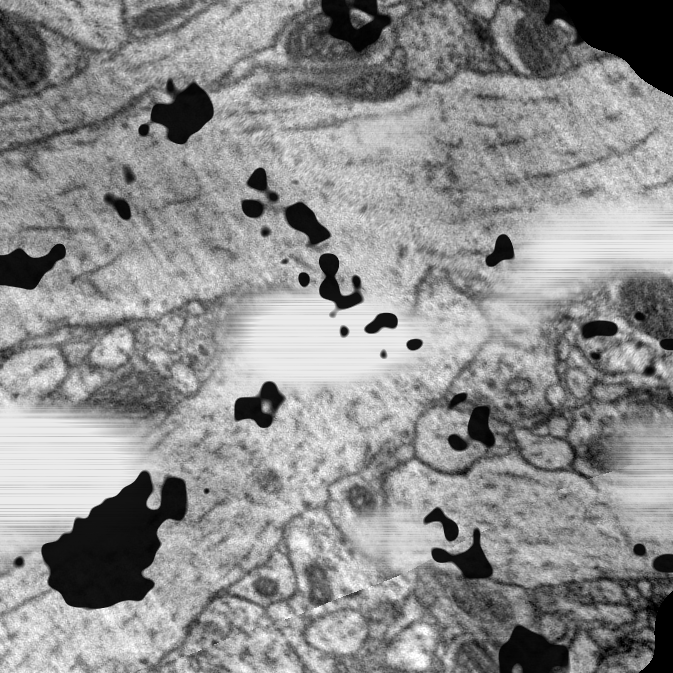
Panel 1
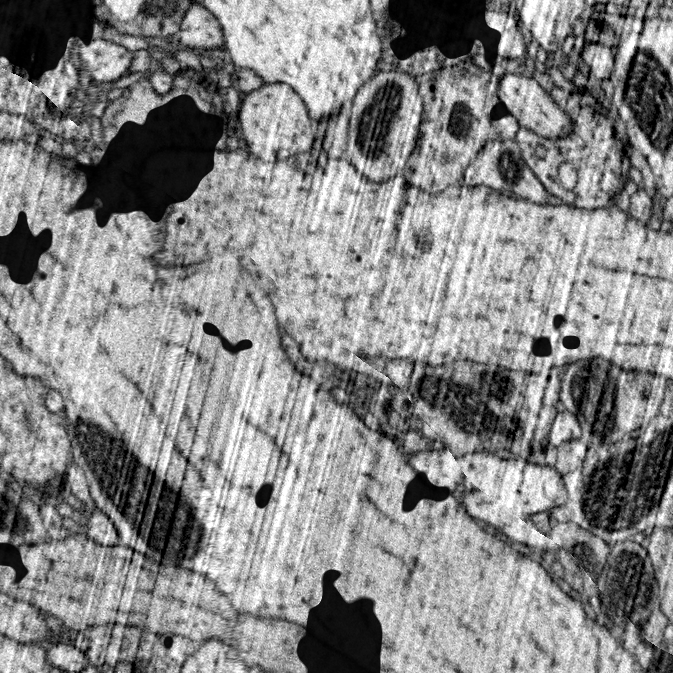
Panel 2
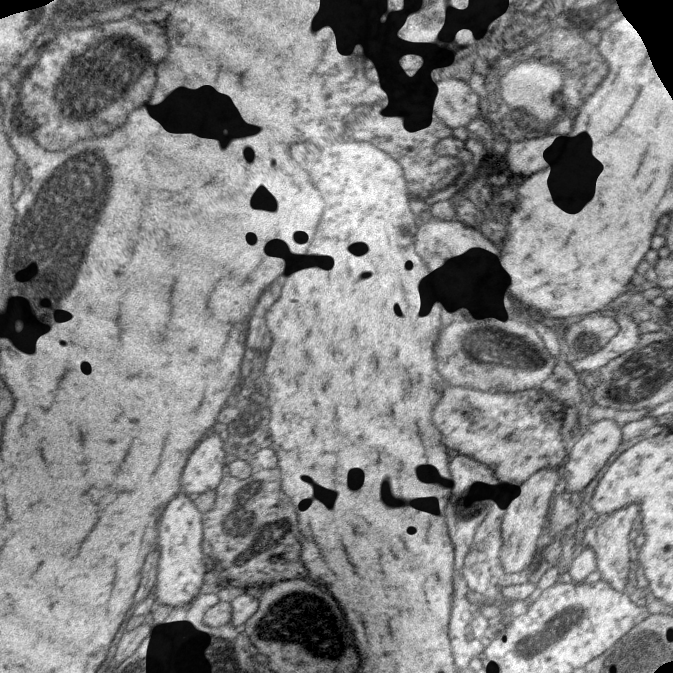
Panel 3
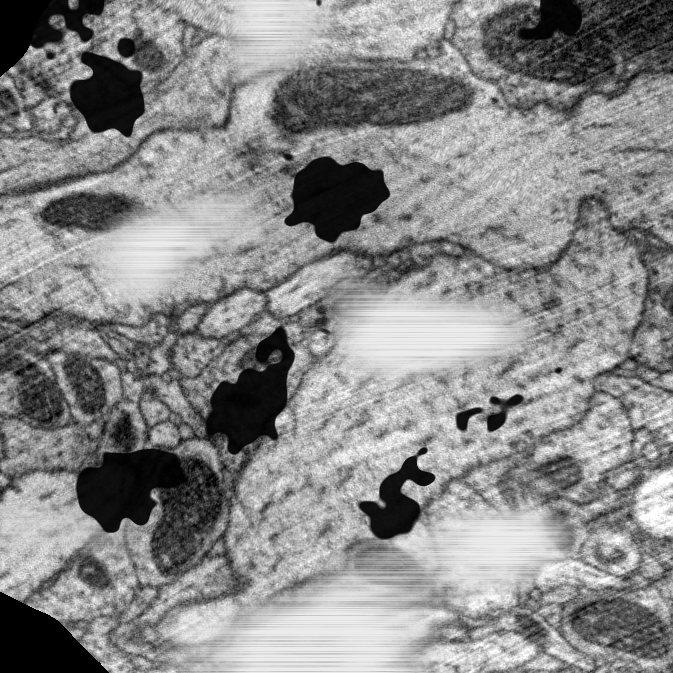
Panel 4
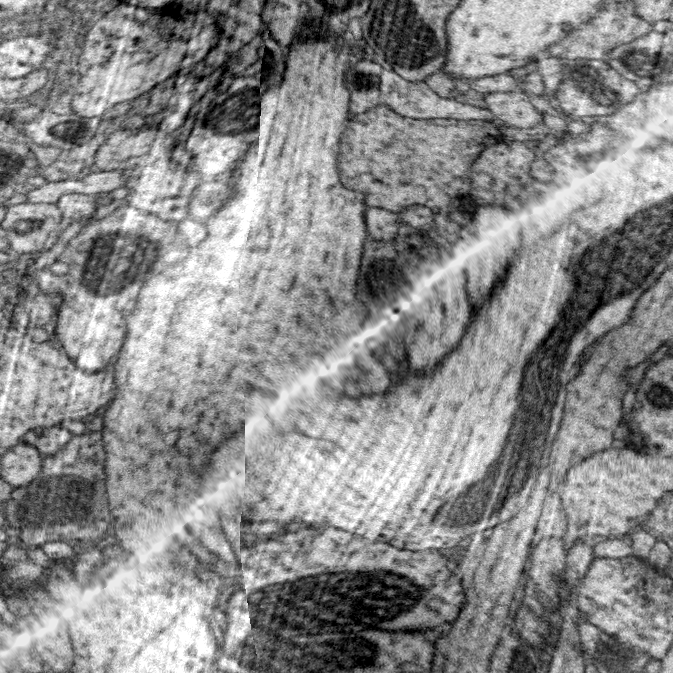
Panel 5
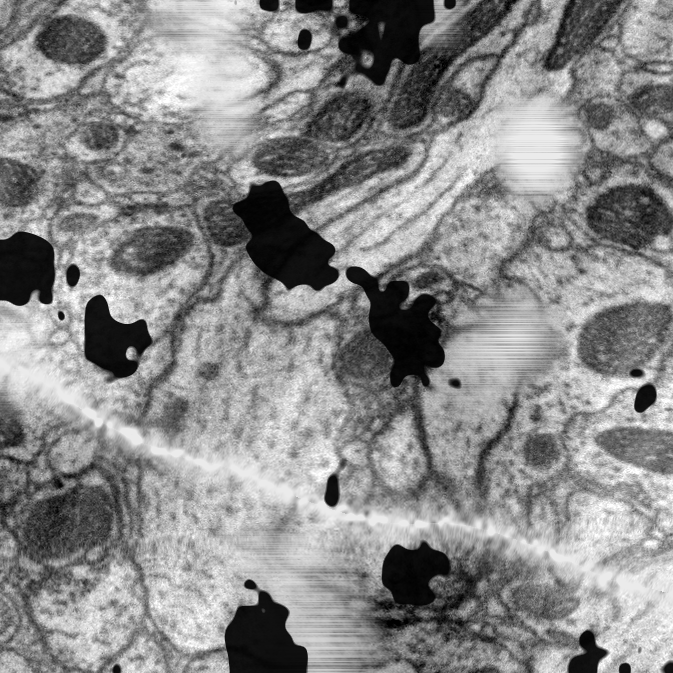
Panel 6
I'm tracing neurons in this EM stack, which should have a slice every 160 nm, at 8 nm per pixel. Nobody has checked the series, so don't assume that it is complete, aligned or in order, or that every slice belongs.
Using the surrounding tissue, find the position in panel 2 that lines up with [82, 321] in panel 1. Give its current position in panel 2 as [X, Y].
[460, 511]

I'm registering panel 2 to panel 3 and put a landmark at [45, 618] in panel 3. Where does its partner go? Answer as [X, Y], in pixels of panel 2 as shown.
[517, 660]

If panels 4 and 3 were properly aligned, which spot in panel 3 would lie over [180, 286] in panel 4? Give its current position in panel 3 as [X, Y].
[121, 537]

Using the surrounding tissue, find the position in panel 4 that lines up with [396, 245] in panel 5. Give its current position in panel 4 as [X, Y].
[326, 320]

